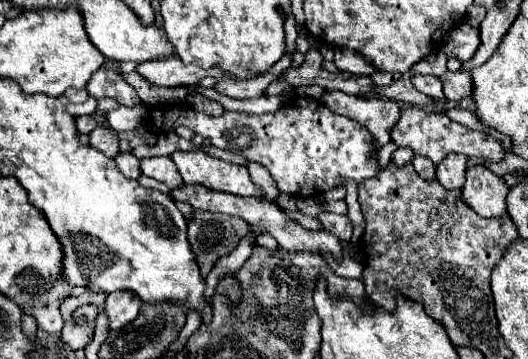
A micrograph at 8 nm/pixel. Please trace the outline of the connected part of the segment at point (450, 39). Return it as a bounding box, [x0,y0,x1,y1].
[441,22,479,62]

